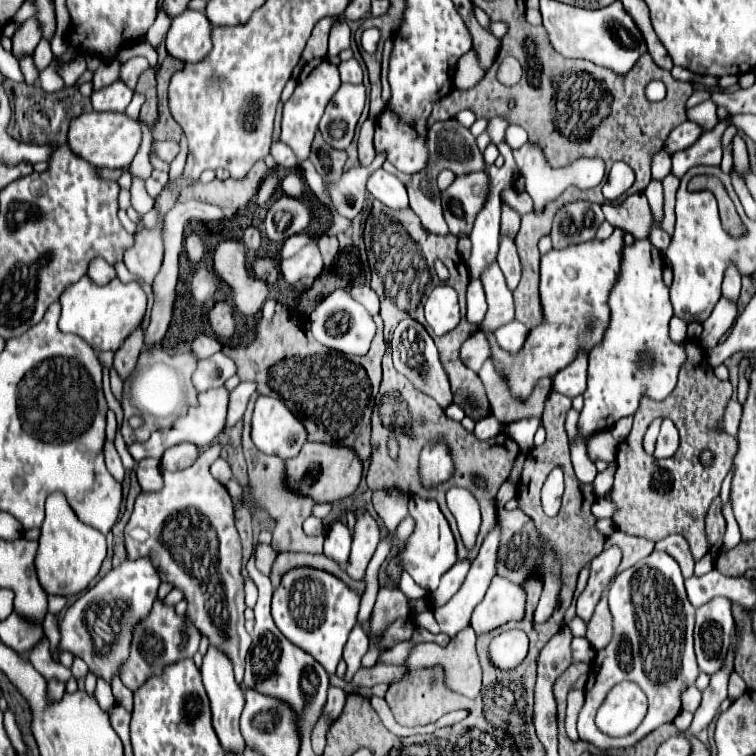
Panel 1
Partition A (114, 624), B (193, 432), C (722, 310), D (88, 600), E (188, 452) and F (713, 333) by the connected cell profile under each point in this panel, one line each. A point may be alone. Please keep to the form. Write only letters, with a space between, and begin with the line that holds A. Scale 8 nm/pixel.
A D
B
C F
E

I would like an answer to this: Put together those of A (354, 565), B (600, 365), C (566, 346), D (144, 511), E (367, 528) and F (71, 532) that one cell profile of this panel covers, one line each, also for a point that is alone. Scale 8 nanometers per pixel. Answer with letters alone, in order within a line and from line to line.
A E
B
C
D
F

